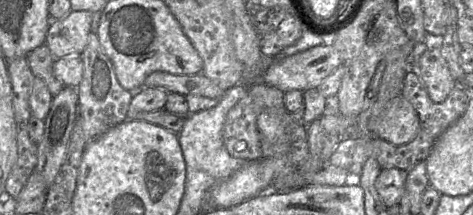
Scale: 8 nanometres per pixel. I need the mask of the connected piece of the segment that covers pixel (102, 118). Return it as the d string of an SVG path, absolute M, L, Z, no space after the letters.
M90 32L87 46L81 53L83 61L83 77L78 85L78 117L85 138L85 147L88 143L98 138L112 127L127 120L127 111L133 97L134 92L124 89L118 82L113 64L109 57L105 54L97 34Z

